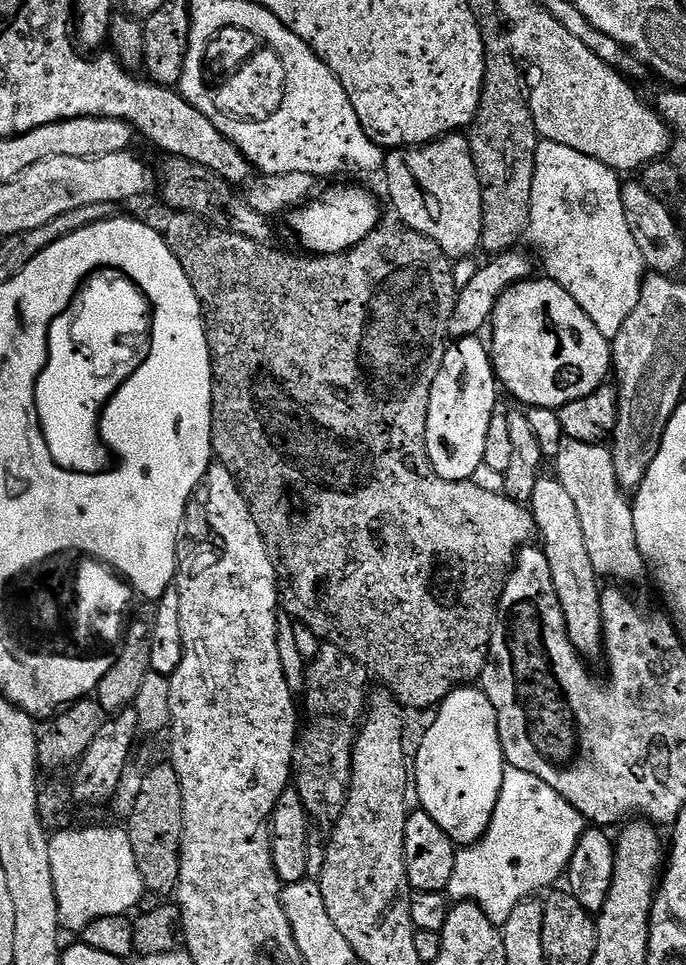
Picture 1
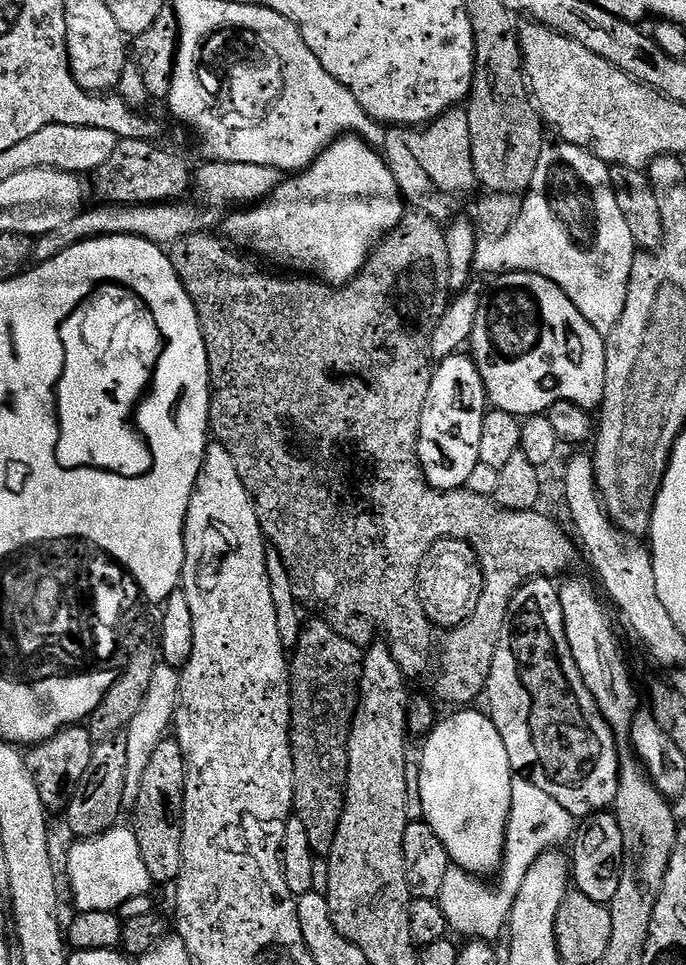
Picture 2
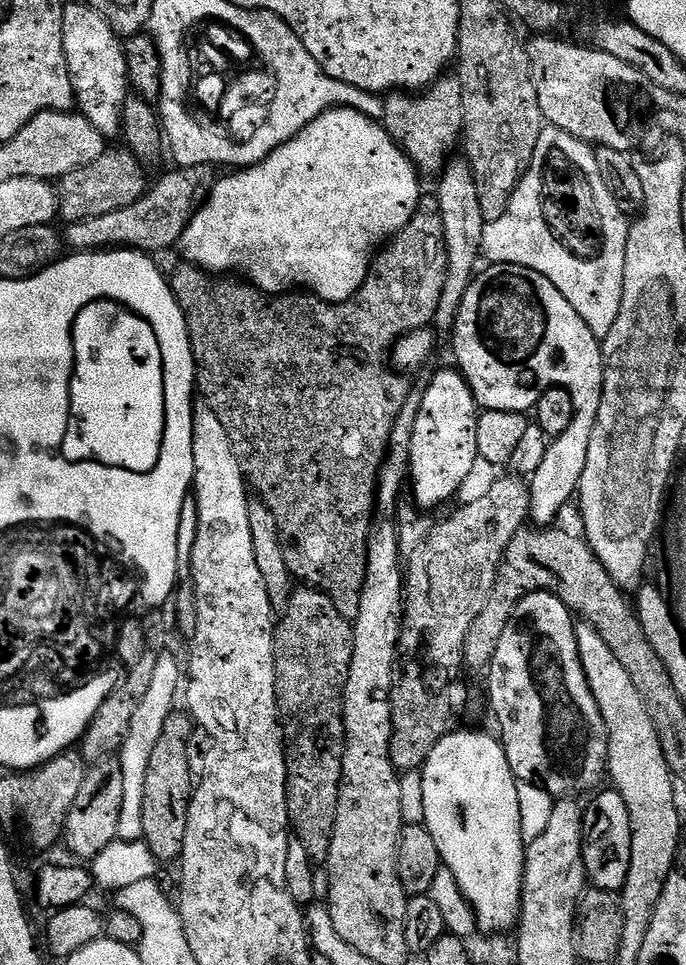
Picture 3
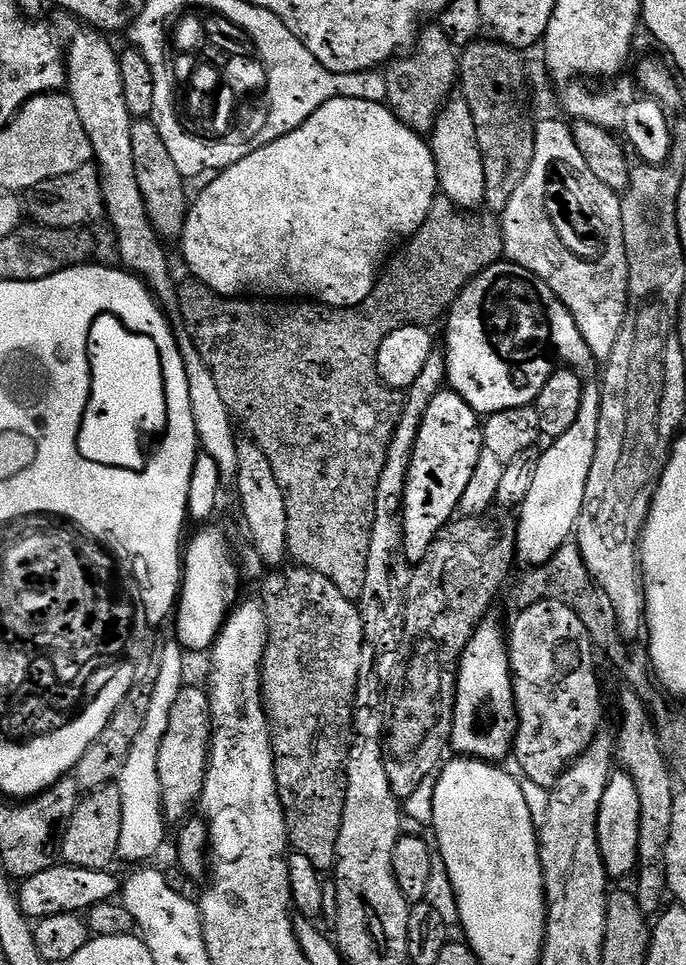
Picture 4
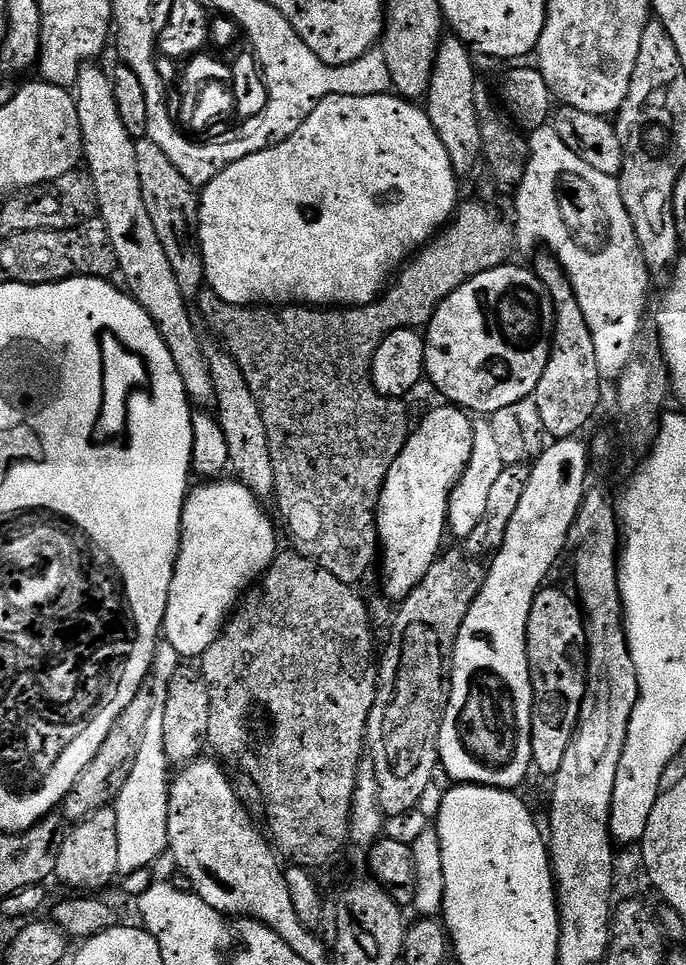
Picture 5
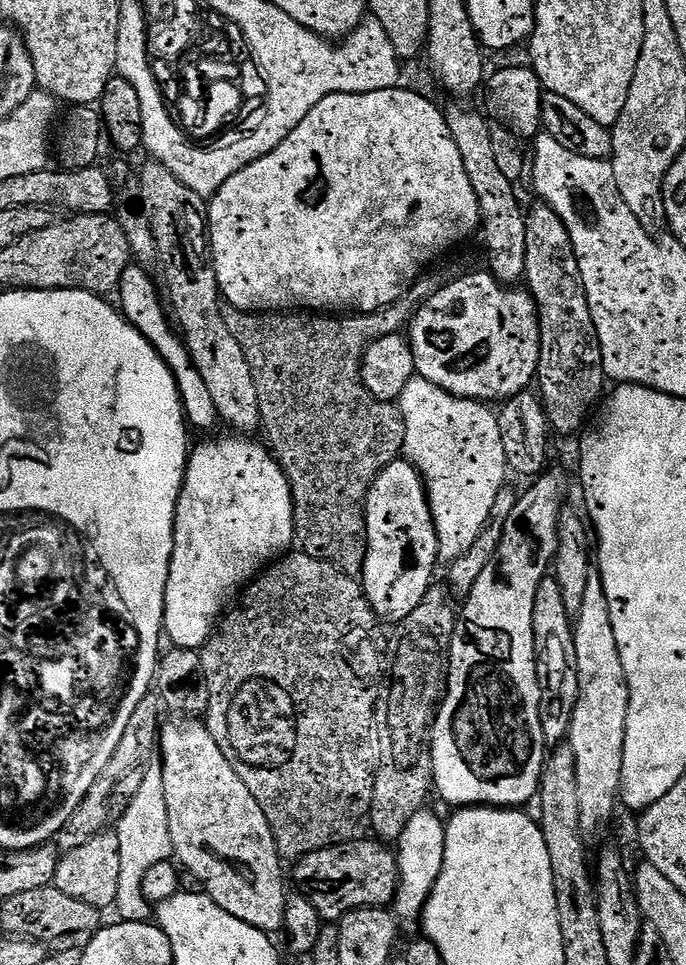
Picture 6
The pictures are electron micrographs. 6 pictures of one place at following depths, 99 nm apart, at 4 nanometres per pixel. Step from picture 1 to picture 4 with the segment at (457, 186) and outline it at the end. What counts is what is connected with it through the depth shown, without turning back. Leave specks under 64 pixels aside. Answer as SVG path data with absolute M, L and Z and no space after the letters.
M425 27L411 51L387 65L383 73L386 78L386 103L403 124L421 134L432 132L445 104L457 91L460 54L461 49L444 33L443 27Z

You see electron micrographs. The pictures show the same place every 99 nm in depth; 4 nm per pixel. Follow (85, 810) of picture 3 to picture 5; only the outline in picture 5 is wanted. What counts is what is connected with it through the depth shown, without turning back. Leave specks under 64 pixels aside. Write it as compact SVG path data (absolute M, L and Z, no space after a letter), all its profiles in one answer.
M109 806L90 814L84 820L73 823L68 830L66 842L62 842L62 850L58 853L58 866L55 879L61 880L68 888L78 888L84 894L99 893L99 888L104 888L115 876L121 875L118 866L118 814L115 807Z

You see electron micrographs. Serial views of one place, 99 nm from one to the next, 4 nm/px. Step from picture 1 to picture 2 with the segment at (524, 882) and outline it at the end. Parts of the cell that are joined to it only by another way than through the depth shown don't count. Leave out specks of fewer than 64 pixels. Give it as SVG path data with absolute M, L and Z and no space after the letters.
M523 778L513 779L510 818L504 843L504 862L495 877L496 888L491 888L487 879L449 866L438 897L442 914L446 914L449 929L453 933L457 932L457 937L468 936L464 938L475 938L485 942L496 942L500 935L503 937L512 907L518 898L518 890L522 890L522 881L526 879L530 866L534 866L536 859L544 852L567 845L573 836L574 817L562 810L562 806L558 806L558 802L554 802L554 798L546 794L546 790L538 790L534 782Z

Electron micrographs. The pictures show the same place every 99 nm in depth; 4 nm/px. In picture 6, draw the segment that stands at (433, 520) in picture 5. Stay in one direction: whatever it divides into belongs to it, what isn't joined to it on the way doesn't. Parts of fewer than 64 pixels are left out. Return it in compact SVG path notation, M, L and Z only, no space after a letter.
M401 458L390 462L378 474L378 478L368 491L368 501L364 507L364 533L368 539L368 549L364 559L362 583L364 597L370 602L374 614L381 621L398 622L412 613L414 606L426 598L428 589L433 587L432 575L436 572L440 543L436 537L436 527L432 521L432 511L428 505L428 491L424 488L424 479L420 477L414 465Z

